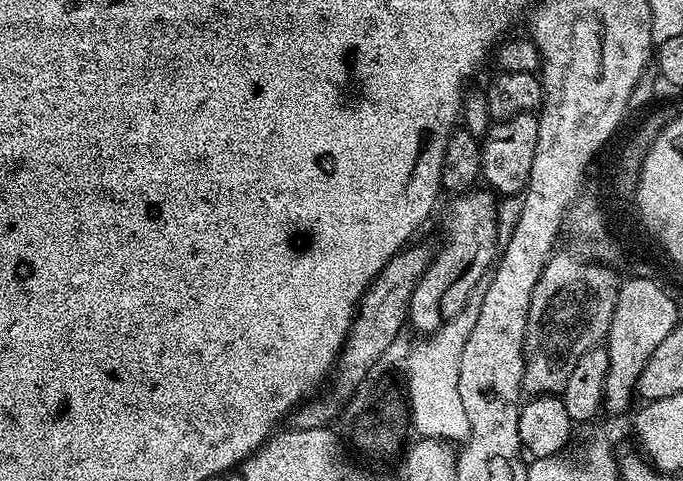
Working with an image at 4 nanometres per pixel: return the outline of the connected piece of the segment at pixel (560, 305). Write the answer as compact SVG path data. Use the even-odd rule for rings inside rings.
M554 254L534 286L524 331L525 393L563 393L574 362L608 335L622 280L607 264L585 259Z

